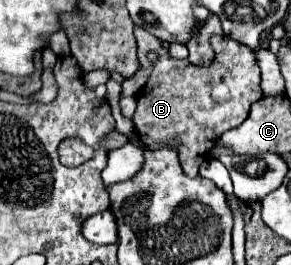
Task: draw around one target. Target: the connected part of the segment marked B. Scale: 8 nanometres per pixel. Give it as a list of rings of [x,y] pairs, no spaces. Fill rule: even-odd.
[[[135,28],[135,38],[139,42],[139,62],[141,68],[147,66],[147,54],[149,52],[157,52],[159,54],[159,62],[153,66],[153,74],[149,78],[149,82],[141,88],[139,98],[137,98],[137,110],[133,114],[133,122],[137,126],[137,134],[139,140],[143,144],[147,144],[151,150],[159,148],[159,146],[175,146],[177,148],[177,156],[179,162],[183,166],[183,172],[187,176],[197,176],[197,170],[203,162],[207,161],[210,155],[210,149],[215,144],[215,140],[231,130],[237,128],[247,116],[249,116],[249,106],[253,102],[257,102],[259,98],[263,98],[263,90],[261,90],[261,72],[257,66],[257,58],[255,58],[255,50],[233,42],[229,36],[213,36],[213,48],[217,52],[215,60],[211,62],[211,66],[195,66],[187,60],[177,62],[169,56],[169,52],[161,46],[161,40],[153,38],[153,34],[149,34],[147,30]]]

